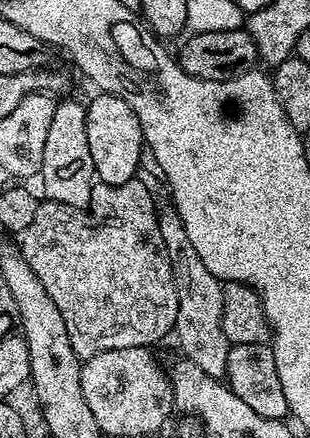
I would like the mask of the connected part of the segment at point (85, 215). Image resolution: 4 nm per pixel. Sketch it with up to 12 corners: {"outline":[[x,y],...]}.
{"outline":[[142,179],[43,200],[22,258],[79,359],[171,336]]}

